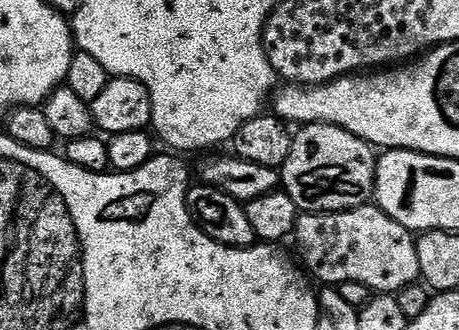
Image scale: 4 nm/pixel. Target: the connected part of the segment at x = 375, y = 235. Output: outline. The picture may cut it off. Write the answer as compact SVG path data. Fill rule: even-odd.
M371 202L344 212L300 215L295 224L294 240L302 267L323 286L361 282L361 286L371 289L372 293L397 294L420 279L421 262L417 262L416 237L401 226L401 222L393 222L389 214Z

